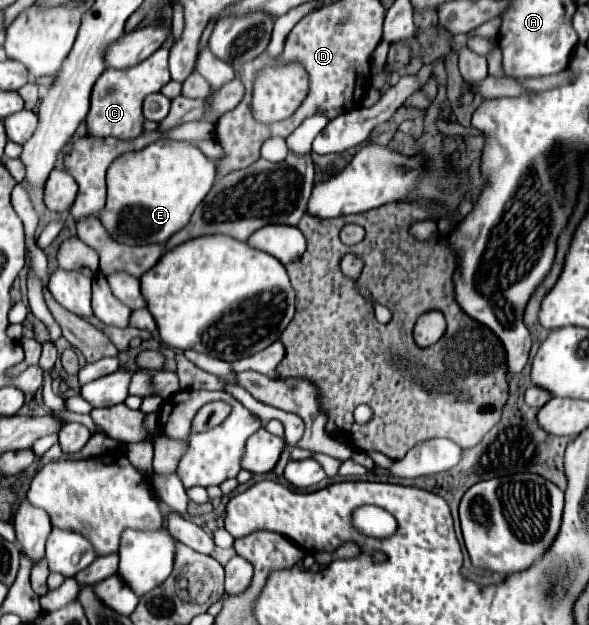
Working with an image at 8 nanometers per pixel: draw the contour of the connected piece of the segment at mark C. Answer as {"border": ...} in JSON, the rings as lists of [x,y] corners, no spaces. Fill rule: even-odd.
{"border":[[[159,48],[145,62],[141,62],[137,66],[131,66],[125,70],[107,68],[93,86],[91,108],[85,118],[87,136],[93,136],[93,138],[113,136],[119,140],[131,140],[131,138],[141,136],[143,122],[145,122],[145,118],[141,114],[141,102],[147,94],[159,92],[171,80],[169,68],[167,68],[167,58],[169,58],[169,50]],[[107,90],[113,90],[113,92],[107,92]]]}

